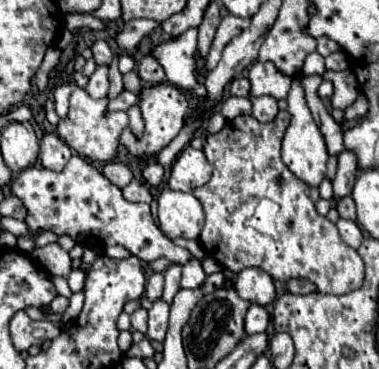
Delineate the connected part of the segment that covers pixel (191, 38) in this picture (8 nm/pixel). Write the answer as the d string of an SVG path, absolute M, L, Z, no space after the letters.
M188 29L178 39L170 39L158 45L152 55L160 61L166 73L166 81L178 87L184 93L192 93L202 97L204 87L198 81L196 73L196 29Z

